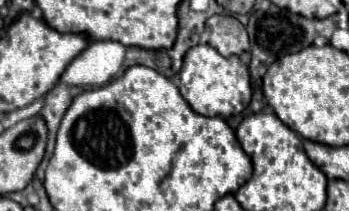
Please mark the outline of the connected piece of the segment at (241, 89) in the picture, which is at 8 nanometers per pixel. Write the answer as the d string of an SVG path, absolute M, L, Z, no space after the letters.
M198 44L184 56L184 66L180 70L180 94L186 98L190 108L202 116L228 118L240 114L252 98L248 66L242 64L238 56L224 58L212 46Z

